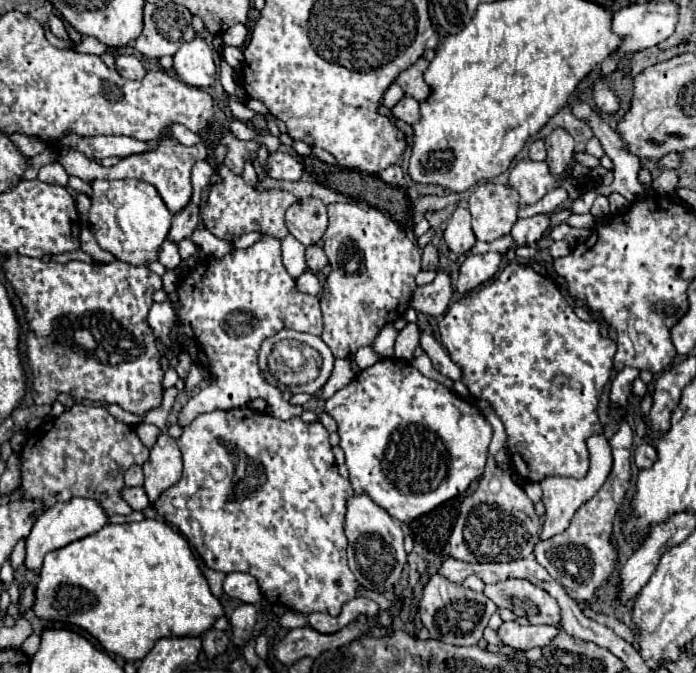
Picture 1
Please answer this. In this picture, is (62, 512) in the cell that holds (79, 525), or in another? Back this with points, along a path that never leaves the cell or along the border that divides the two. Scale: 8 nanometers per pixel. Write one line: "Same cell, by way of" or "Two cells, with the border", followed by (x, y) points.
Same cell, by way of (71, 516)

